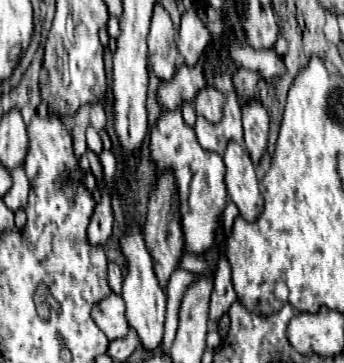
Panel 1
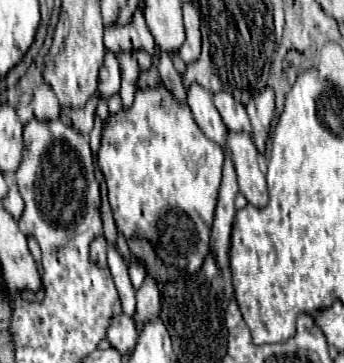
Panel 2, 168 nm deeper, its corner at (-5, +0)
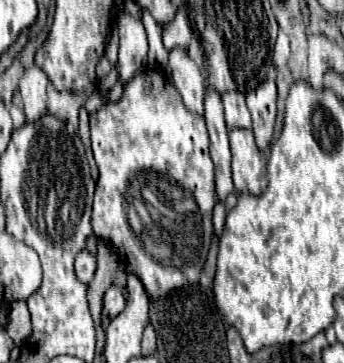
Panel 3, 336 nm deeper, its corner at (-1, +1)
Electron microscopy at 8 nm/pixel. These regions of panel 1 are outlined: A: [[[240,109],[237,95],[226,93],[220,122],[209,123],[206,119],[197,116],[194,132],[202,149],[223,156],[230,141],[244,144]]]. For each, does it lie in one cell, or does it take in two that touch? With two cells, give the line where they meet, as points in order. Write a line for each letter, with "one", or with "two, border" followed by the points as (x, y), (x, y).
A: one

